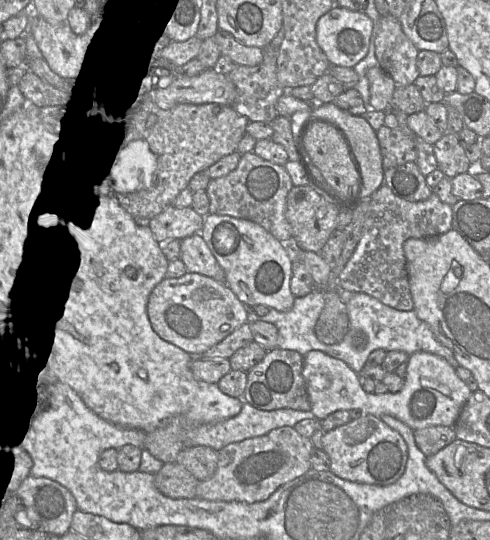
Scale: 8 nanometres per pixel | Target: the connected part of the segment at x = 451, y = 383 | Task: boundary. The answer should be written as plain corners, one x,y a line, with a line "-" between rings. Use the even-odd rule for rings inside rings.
311,350
304,356
303,377
306,384
311,411
318,421
323,420
328,415
339,410
359,409
363,413
376,417
382,415
393,416
412,430
418,430
429,426
453,427
460,412
468,398
471,390
456,373
456,370
441,356
418,351
409,355
407,361
407,371
402,389
396,393
386,392
384,394
374,394
365,392
359,385
358,374
354,372
344,361
331,357
319,350

